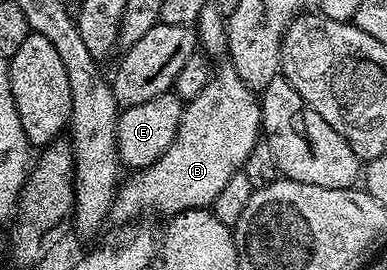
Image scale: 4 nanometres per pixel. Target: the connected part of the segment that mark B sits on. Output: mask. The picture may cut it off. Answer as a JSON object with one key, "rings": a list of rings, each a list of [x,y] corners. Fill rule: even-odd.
{"rings":[[[223,59],[220,65],[216,64],[213,73],[210,83],[192,101],[186,102],[179,130],[165,155],[161,155],[161,159],[154,161],[149,168],[132,172],[131,178],[128,181],[126,178],[120,184],[109,210],[112,218],[115,216],[119,221],[127,221],[123,223],[131,223],[138,213],[174,215],[184,213],[187,209],[206,209],[214,206],[225,183],[229,183],[233,175],[240,173],[245,159],[249,159],[249,151],[253,151],[255,144],[261,140],[263,110],[257,100],[256,90],[243,82],[229,59]]]}

